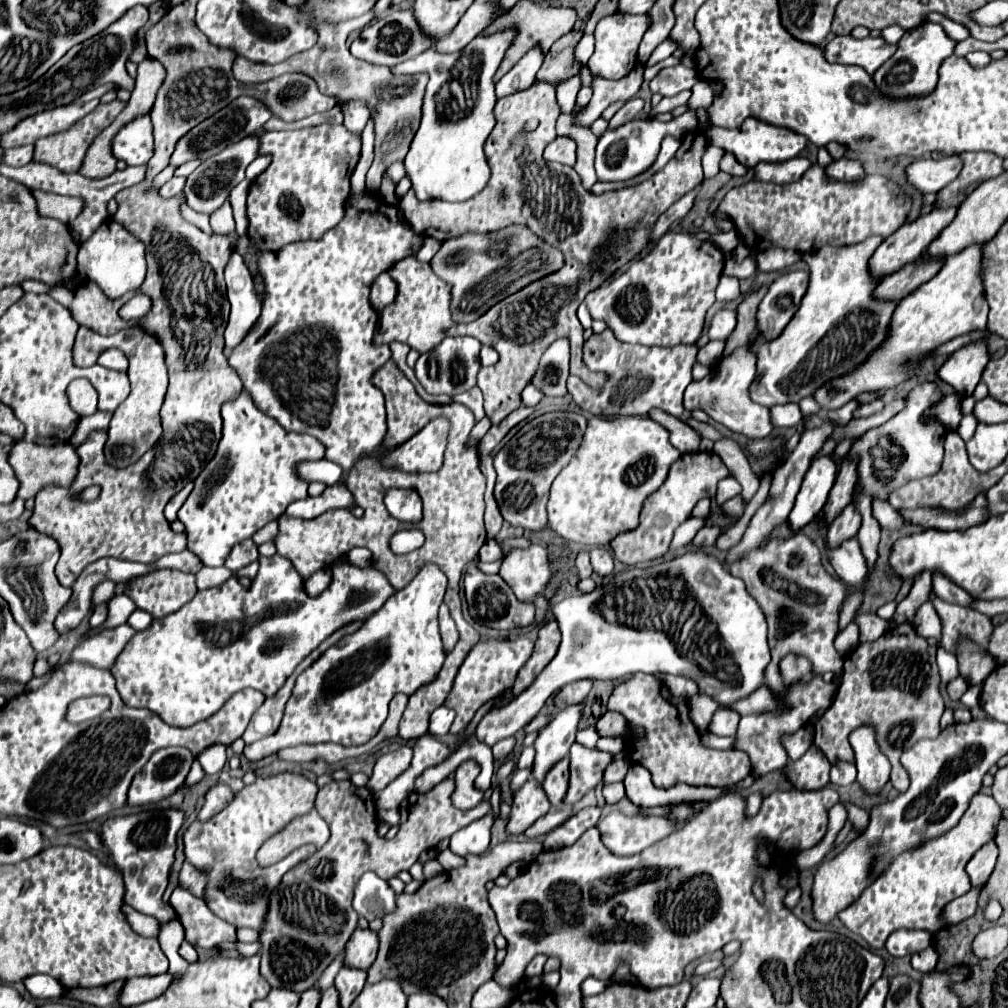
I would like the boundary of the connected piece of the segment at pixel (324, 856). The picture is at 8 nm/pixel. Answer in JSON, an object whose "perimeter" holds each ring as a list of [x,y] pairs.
{"perimeter":[[[445,778],[425,794],[411,794],[415,800],[401,806],[401,828],[393,840],[377,836],[373,798],[367,788],[357,788],[351,780],[339,780],[319,792],[315,808],[329,824],[331,836],[323,848],[283,876],[269,896],[265,924],[259,930],[261,974],[271,988],[287,988],[301,994],[315,986],[321,972],[345,948],[357,928],[359,914],[353,910],[351,898],[357,880],[365,872],[371,870],[379,878],[389,880],[401,870],[409,870],[423,850],[435,848],[441,838],[449,838],[491,812],[489,800],[473,810],[457,810],[451,802],[453,790],[453,778]]]}

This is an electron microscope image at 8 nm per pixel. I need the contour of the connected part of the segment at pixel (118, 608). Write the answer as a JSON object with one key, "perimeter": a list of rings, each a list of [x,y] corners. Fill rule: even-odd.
{"perimeter":[[[125,594],[111,598],[111,602],[109,602],[109,616],[107,616],[105,624],[101,628],[97,628],[97,630],[89,630],[89,636],[101,632],[103,628],[115,628],[119,624],[125,624],[129,614],[131,614],[131,610],[135,610],[135,608],[137,608],[135,602],[131,598],[127,598]]]}

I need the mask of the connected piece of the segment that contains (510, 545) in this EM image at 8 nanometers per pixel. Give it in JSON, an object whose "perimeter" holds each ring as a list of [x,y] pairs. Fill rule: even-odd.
{"perimeter":[[[507,538],[507,540],[503,540],[499,546],[501,546],[501,550],[503,550],[503,558],[511,552],[511,550],[515,550],[515,548],[527,548],[531,542],[527,540],[527,538]]]}

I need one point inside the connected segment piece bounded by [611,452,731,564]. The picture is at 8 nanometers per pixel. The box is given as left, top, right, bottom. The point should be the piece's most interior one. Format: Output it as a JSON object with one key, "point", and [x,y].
{"point":[694,476]}

